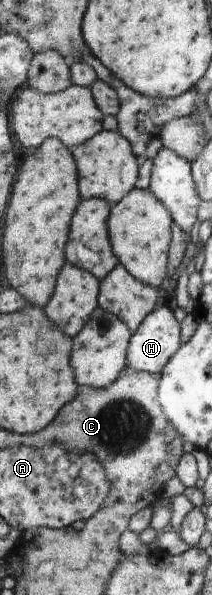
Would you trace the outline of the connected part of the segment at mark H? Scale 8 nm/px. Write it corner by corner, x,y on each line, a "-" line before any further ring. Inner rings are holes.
168,306
157,307
132,334
127,367
137,372
161,375
180,350
179,323

